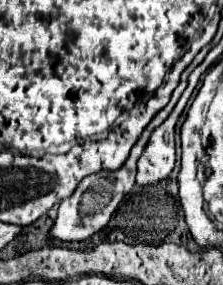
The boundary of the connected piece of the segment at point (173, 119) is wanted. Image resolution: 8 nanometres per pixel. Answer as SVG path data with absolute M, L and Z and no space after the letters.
M180 96L178 104L174 106L174 110L166 118L166 122L152 132L152 136L138 160L136 184L140 184L140 186L156 184L172 172L174 160L176 160L174 158L174 126L176 126L178 116L182 114L188 100L190 98Z

